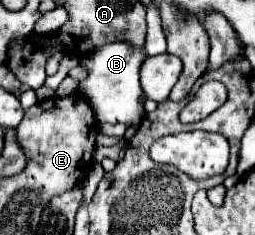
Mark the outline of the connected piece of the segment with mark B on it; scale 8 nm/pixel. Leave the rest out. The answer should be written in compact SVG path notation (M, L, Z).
M114 41L102 45L102 49L94 51L90 57L82 57L80 65L86 67L88 75L78 85L78 93L90 101L98 123L124 123L128 127L138 127L144 117L144 93L138 81L138 71L142 61L146 59L144 47L134 47L126 41Z

